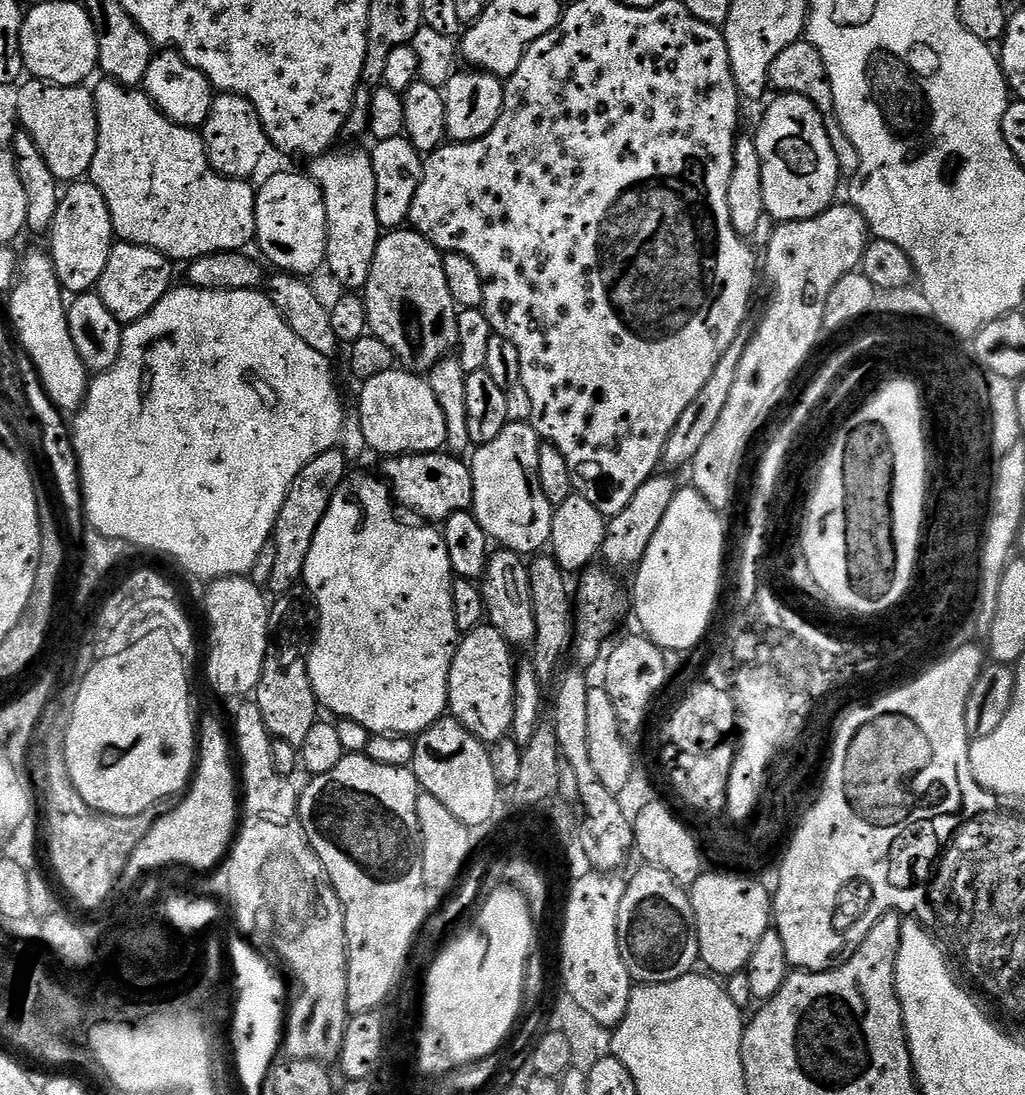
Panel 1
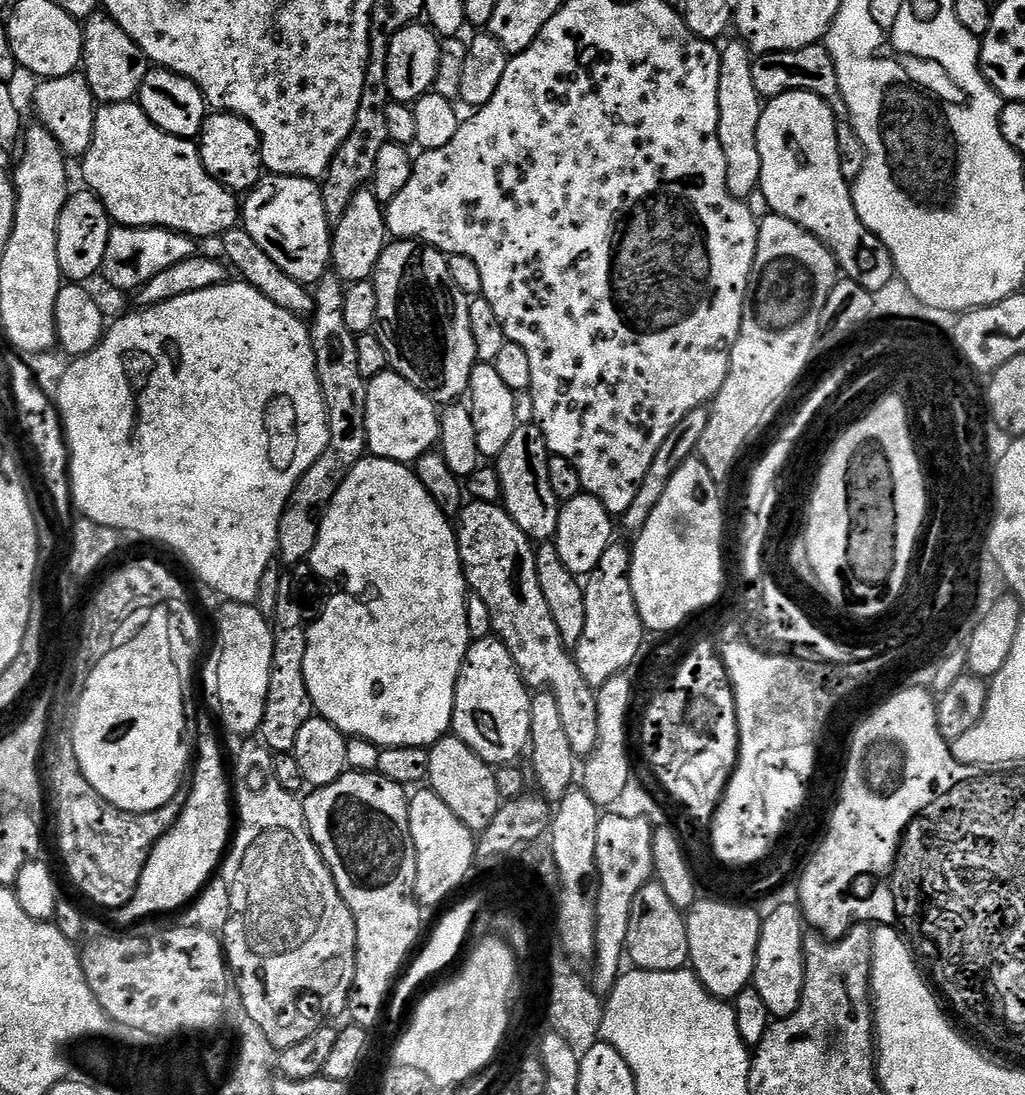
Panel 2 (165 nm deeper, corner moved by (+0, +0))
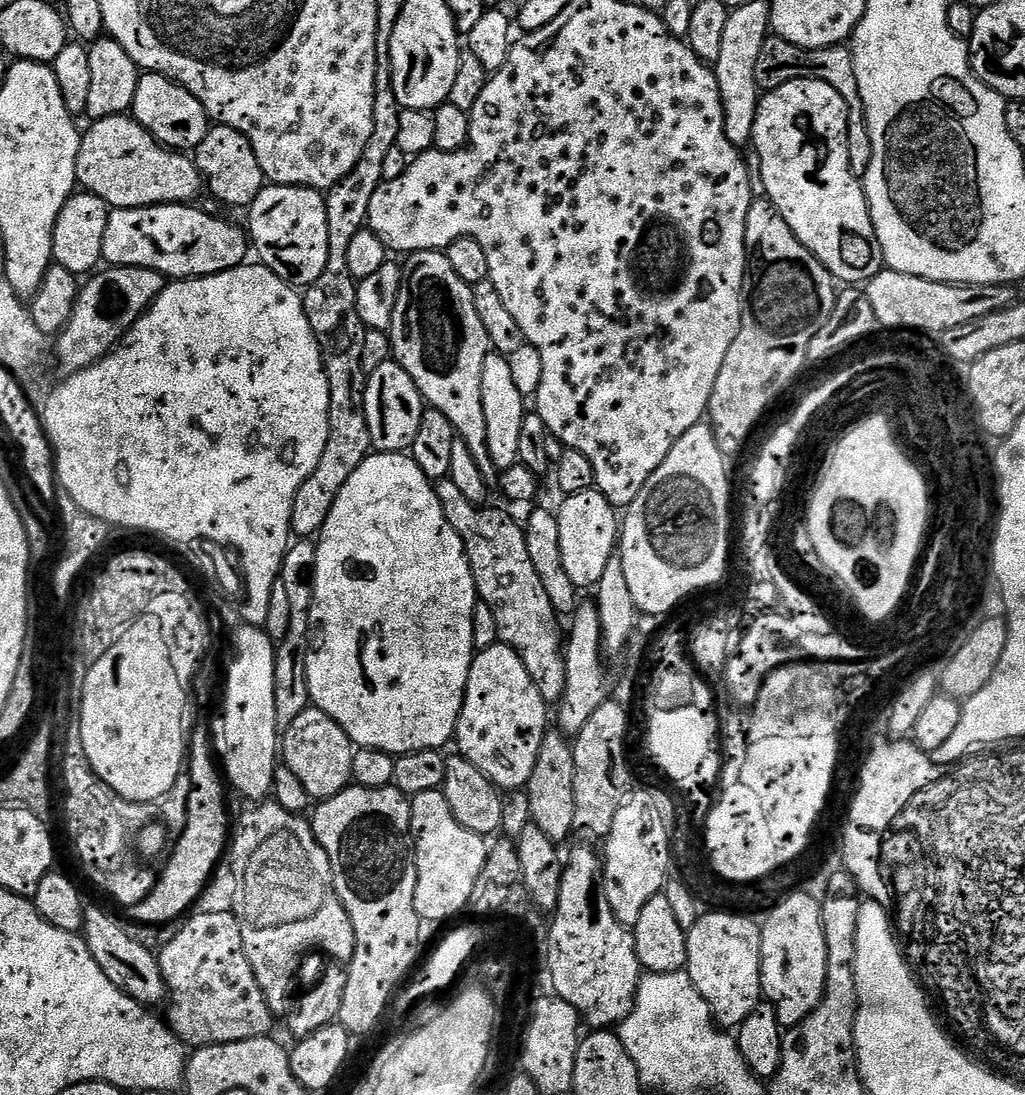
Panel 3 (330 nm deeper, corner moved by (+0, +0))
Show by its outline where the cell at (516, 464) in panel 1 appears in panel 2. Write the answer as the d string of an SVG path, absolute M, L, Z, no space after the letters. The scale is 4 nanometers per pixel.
M534 422L527 423L521 423L514 430L514 438L510 438L494 467L502 482L502 507L508 511L510 518L514 518L514 522L518 522L529 540L548 542L555 537L562 505L558 498L554 498L554 490L550 486L546 471L550 453L542 430Z

